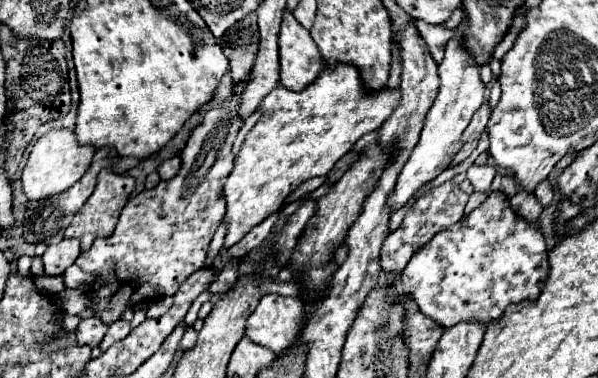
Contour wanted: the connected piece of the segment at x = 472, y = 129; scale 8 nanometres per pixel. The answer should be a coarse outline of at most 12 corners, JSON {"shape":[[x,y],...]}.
{"shape":[[484,103],[464,131],[464,141],[482,133],[490,119],[490,105]]}

